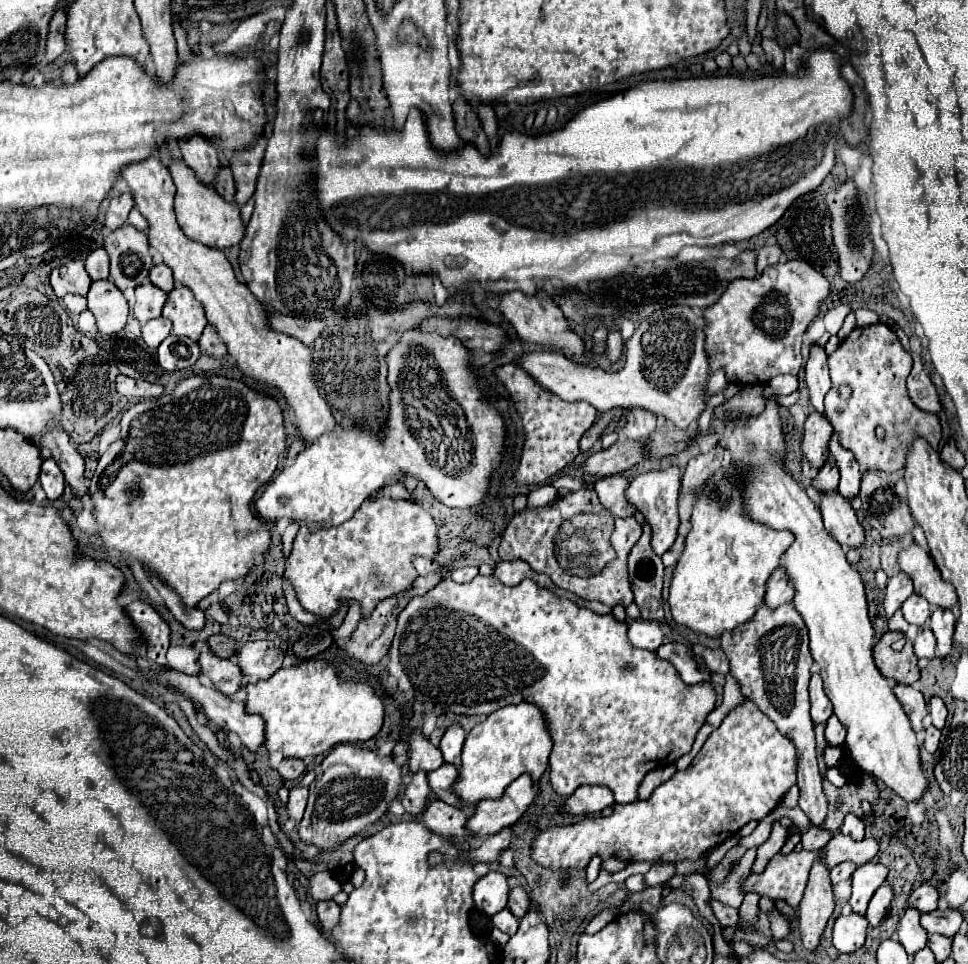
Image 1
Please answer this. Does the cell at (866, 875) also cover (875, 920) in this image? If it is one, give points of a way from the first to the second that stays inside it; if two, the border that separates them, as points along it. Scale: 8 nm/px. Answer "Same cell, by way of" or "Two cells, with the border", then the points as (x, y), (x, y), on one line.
Two cells, with the border (865, 915), (872, 896), (885, 883)

